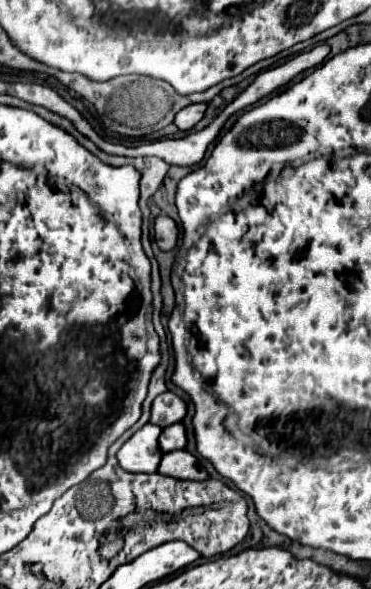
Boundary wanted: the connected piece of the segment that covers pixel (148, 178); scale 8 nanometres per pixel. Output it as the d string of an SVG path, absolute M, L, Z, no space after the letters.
M98 147L90 149L90 153L98 155L100 161L104 161L106 165L132 165L140 171L140 211L142 211L142 245L150 247L150 211L148 211L148 199L158 191L158 187L162 185L162 179L168 171L168 163L164 163L158 157L138 157L138 159L126 159L126 157L114 157L114 155L106 155L102 153Z

